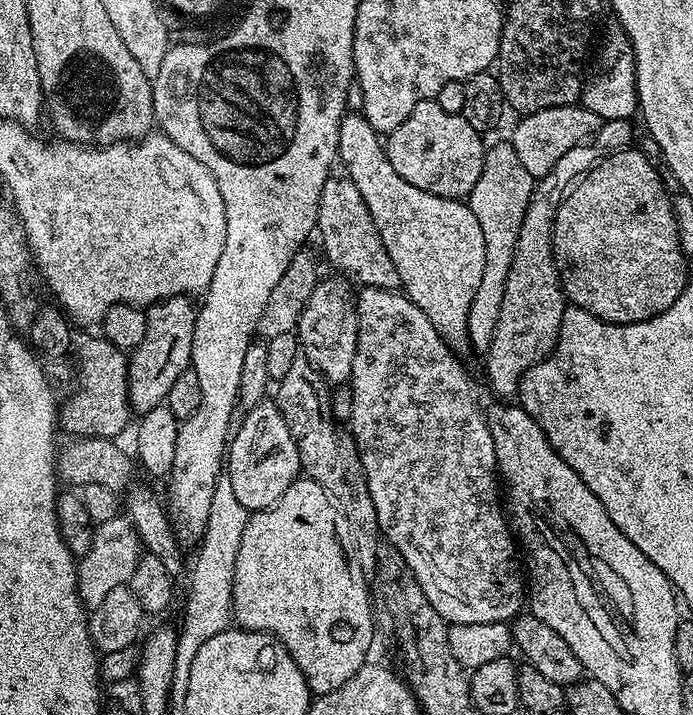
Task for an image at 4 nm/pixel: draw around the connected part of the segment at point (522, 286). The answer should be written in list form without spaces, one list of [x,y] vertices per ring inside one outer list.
[[[579,149],[564,154],[554,170],[537,181],[531,201],[527,204],[518,242],[514,246],[514,262],[510,262],[510,274],[506,274],[506,291],[502,293],[498,326],[494,326],[494,338],[483,357],[488,384],[496,395],[493,397],[515,397],[527,372],[535,364],[548,359],[556,348],[566,315],[566,299],[555,264],[553,222],[561,202],[581,175],[582,170],[578,168],[580,155]]]

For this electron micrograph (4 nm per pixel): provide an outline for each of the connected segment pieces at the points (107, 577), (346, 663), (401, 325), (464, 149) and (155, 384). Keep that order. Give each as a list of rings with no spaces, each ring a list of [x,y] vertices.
[[[118,514],[110,522],[95,525],[88,553],[79,557],[76,565],[76,589],[80,591],[80,601],[85,609],[102,606],[106,594],[115,588],[123,588],[134,574],[142,555],[142,545],[134,526],[127,516]]]
[[[297,478],[292,485],[278,498],[278,502],[271,508],[264,508],[261,512],[253,512],[249,515],[246,528],[242,530],[242,544],[238,546],[238,558],[234,562],[234,586],[232,587],[232,614],[235,623],[249,632],[266,632],[276,637],[283,648],[288,651],[290,658],[302,670],[302,674],[308,683],[309,693],[321,696],[330,694],[330,690],[338,690],[342,682],[354,678],[354,674],[369,659],[368,651],[372,648],[372,639],[376,636],[376,628],[372,625],[372,600],[370,584],[366,581],[365,573],[360,571],[360,566],[353,558],[348,539],[350,530],[346,526],[346,518],[342,518],[340,509],[334,506],[334,502],[318,486],[318,482],[307,478]]]
[[[364,286],[355,293],[354,303],[358,320],[358,346],[354,350],[354,366],[350,381],[354,394],[354,414],[350,421],[350,431],[352,437],[356,439],[358,454],[362,458],[366,482],[370,486],[370,498],[374,498],[374,510],[378,510],[378,526],[383,539],[394,545],[402,558],[406,558],[406,566],[410,566],[430,606],[434,606],[434,610],[438,610],[440,617],[449,625],[498,624],[511,621],[521,611],[520,603],[523,600],[525,603],[526,576],[525,573],[524,576],[520,573],[520,564],[516,561],[518,544],[514,539],[513,529],[506,519],[501,493],[500,496],[496,493],[498,469],[494,454],[494,438],[490,438],[488,421],[482,411],[482,404],[480,408],[475,394],[472,393],[472,380],[468,377],[467,370],[460,365],[463,364],[461,357],[446,346],[438,330],[430,326],[430,318],[426,318],[426,314],[422,314],[422,310],[418,310],[418,306],[414,306],[414,302],[409,300],[403,291]]]
[[[439,99],[418,102],[418,106],[410,110],[406,122],[387,133],[388,161],[398,178],[406,178],[410,186],[418,186],[418,190],[426,190],[426,194],[447,200],[460,200],[471,194],[474,182],[478,182],[482,174],[485,137],[474,130],[459,111],[451,112],[440,103]]]
[[[171,296],[146,308],[146,334],[128,356],[128,406],[133,413],[143,414],[161,407],[170,394],[170,386],[192,362],[194,322],[197,305],[187,296]]]

